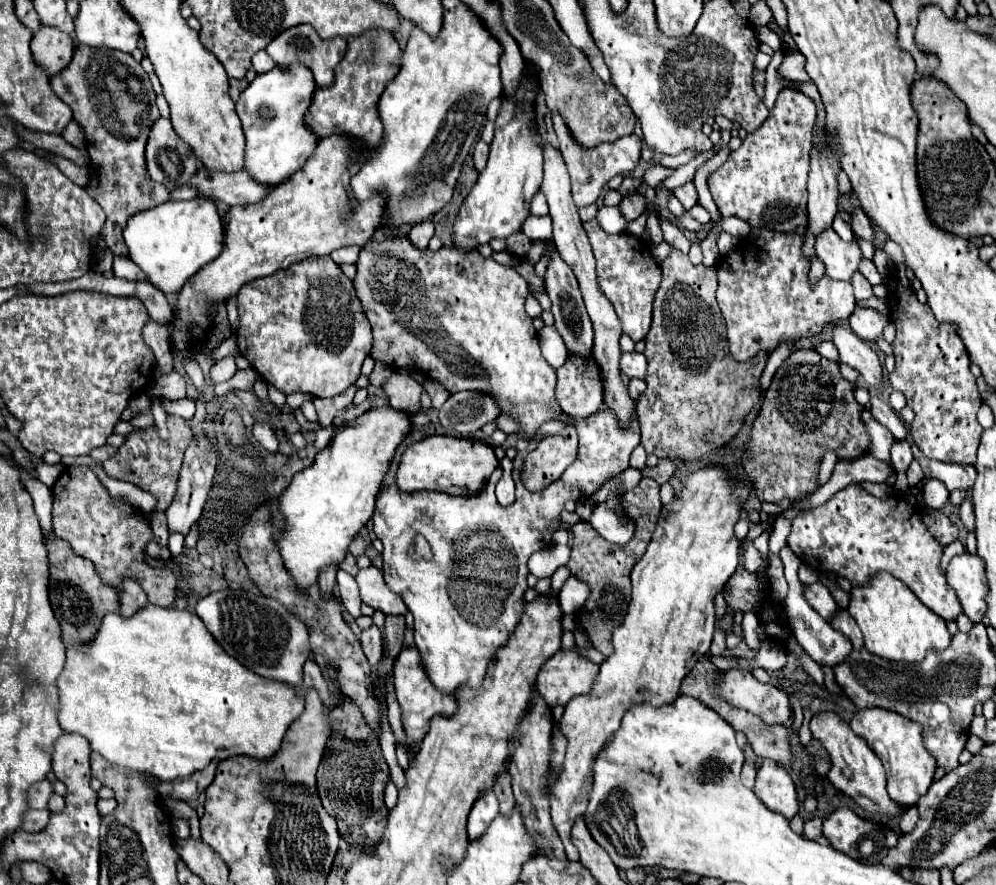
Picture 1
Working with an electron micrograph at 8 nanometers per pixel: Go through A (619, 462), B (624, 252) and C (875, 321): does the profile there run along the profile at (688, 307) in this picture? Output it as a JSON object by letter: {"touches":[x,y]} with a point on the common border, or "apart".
{"A":{"touches":[638,427]},"B":{"touches":[653,300]},"C":"apart"}

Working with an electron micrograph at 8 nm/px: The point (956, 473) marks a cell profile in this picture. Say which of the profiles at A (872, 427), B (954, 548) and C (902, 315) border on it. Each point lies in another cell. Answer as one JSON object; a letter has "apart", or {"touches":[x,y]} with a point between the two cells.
{"A":"apart","B":"apart","C":{"touches":[951,462]}}

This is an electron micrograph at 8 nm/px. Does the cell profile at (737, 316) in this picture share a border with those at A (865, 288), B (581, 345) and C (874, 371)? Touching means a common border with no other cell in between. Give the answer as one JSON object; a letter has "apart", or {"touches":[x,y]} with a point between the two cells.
{"A":{"touches":[852,291]},"B":"apart","C":{"touches":[839,323]}}

